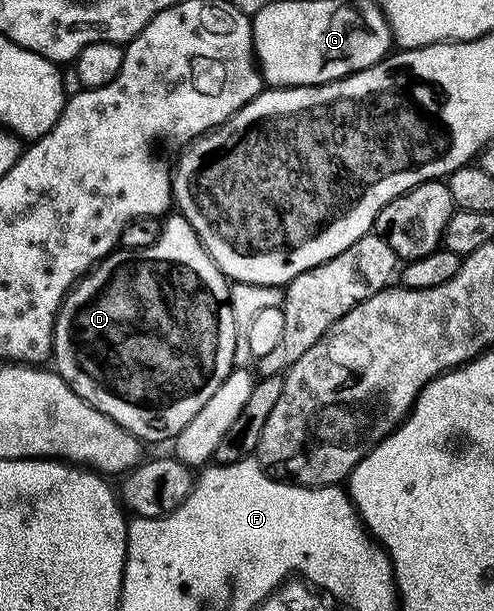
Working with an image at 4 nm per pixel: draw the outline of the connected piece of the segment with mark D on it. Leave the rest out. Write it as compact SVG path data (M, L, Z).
M174 211L161 222L158 230L158 237L148 247L139 249L123 249L121 247L114 250L113 253L97 265L91 268L89 273L83 273L78 280L70 286L69 291L62 299L62 306L58 308L58 313L54 316L54 348L52 350L52 365L58 376L63 377L96 411L108 415L124 431L128 431L132 436L138 438L143 443L149 441L166 441L177 437L178 432L192 421L192 415L212 399L212 391L224 383L230 370L235 368L234 352L238 349L238 336L240 330L238 324L234 322L234 312L230 306L230 291L232 285L225 275L216 267L216 263L208 255L208 251L202 246L202 241L192 231L192 227L183 219L181 213Z

